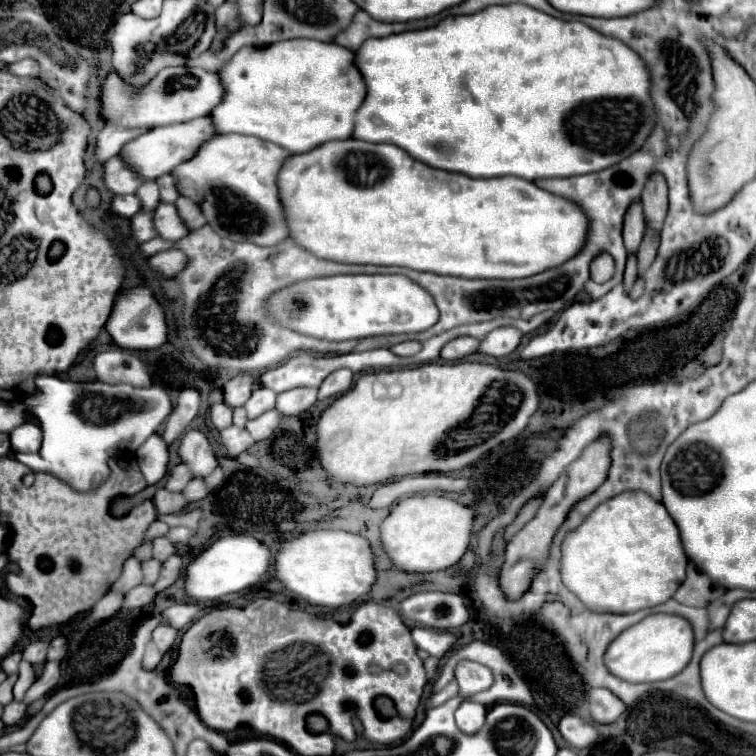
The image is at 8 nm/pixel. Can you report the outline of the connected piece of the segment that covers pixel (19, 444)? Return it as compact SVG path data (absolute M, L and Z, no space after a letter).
M25 422L11 432L13 452L37 452L41 446L41 428L33 422Z

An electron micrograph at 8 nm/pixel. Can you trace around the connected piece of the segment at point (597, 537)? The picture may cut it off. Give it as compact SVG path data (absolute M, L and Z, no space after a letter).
M623 492L593 510L563 542L565 586L591 610L627 614L667 602L687 570L681 534L661 502L643 492Z

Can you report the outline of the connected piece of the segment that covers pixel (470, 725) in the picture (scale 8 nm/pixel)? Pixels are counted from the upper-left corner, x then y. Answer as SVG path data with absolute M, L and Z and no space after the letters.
M465 700L455 712L455 720L457 720L459 730L463 730L465 734L475 734L483 726L485 714L487 714L485 706L471 702L471 700Z

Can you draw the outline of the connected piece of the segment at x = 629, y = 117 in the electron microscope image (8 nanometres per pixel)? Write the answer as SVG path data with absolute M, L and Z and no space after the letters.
M507 4L507 6L491 6L471 16L449 16L435 28L413 30L403 34L393 34L387 38L369 38L357 52L355 58L357 68L363 72L367 82L367 98L355 116L355 132L353 138L367 142L389 142L403 150L407 150L415 160L429 164L439 170L461 172L471 178L493 178L493 176L519 176L525 180L539 178L567 178L581 176L605 170L607 166L615 166L623 158L631 156L635 150L643 148L647 136L655 128L657 114L651 102L651 72L647 64L635 50L619 42L617 38L607 38L597 30L587 28L577 20L559 20L535 8L523 4Z

